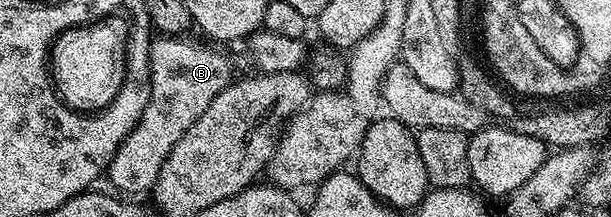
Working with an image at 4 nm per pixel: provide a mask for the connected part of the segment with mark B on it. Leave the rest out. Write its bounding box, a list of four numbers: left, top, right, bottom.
[106,35,234,195]

